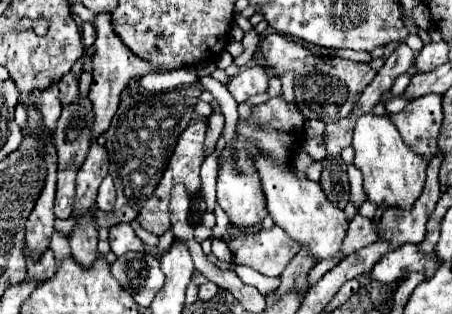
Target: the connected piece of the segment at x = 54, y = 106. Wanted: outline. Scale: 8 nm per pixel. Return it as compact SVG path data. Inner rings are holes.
M52 85L50 89L44 89L44 91L34 91L34 101L44 117L44 125L48 129L48 133L54 133L56 119L60 117L60 111L62 111L62 105L56 95L56 85Z

